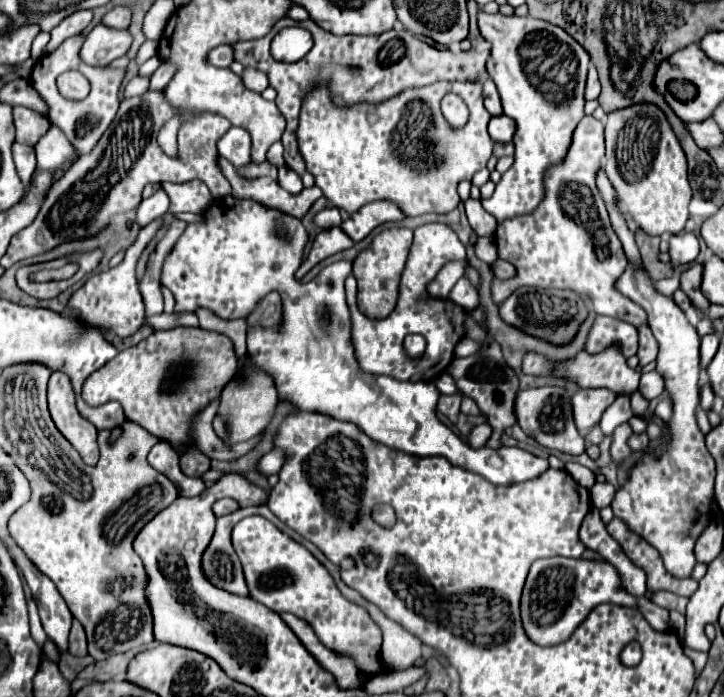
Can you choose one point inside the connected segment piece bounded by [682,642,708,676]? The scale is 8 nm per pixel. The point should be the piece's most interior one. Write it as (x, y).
(699, 658)

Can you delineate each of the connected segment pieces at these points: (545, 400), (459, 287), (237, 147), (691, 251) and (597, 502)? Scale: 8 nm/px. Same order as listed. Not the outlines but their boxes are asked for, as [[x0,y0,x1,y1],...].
[[514,386,586,454],[448,276,478,310],[218,128,250,168],[670,222,700,268],[590,482,616,510]]

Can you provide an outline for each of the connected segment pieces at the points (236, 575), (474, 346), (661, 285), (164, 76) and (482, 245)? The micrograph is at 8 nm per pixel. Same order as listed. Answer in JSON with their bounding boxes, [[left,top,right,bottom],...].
[[202,508,260,596],[456,338,480,358],[654,278,680,296],[150,64,176,90],[474,238,496,264]]

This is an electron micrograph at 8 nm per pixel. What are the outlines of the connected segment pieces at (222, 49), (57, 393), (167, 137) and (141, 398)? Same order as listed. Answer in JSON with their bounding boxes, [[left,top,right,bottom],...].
[[206,44,234,68],[48,372,98,466],[158,118,178,157],[82,328,238,442]]

